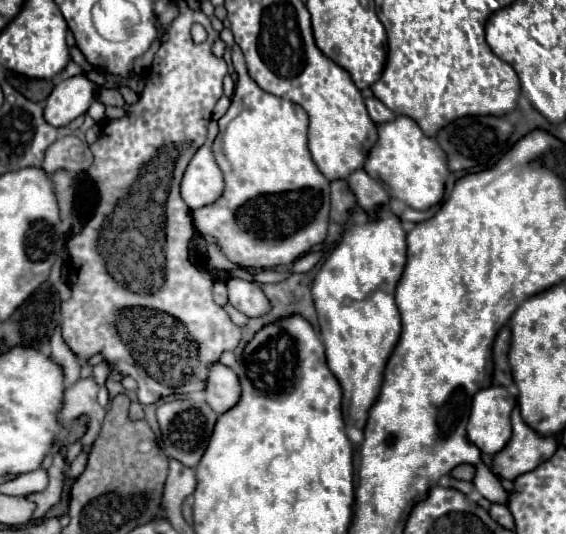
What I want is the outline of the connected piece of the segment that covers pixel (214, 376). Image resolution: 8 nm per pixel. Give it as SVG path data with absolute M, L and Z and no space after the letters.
M221 362L209 364L205 400L217 414L223 414L229 408L233 408L239 400L239 392L239 378L229 366Z

